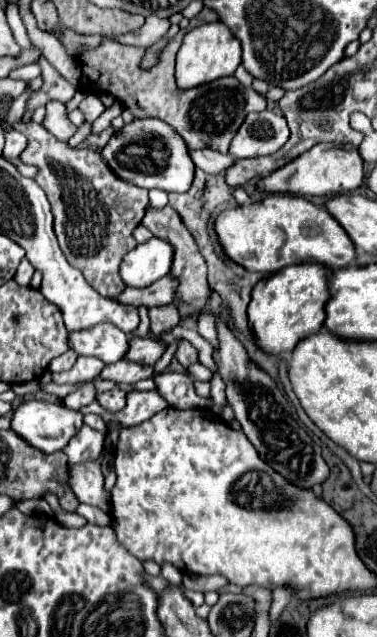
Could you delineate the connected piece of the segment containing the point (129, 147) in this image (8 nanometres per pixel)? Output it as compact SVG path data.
M135 119L117 131L101 151L103 161L123 181L135 183L145 189L163 189L185 193L191 187L195 165L189 157L185 141L161 119Z

